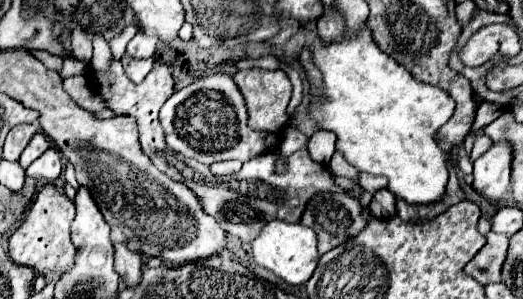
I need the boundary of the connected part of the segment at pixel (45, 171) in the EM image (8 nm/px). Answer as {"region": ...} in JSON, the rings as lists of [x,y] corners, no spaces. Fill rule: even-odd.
{"region":[[[48,148],[38,160],[26,168],[26,176],[32,176],[40,182],[54,182],[62,172],[62,158],[56,148]]]}

